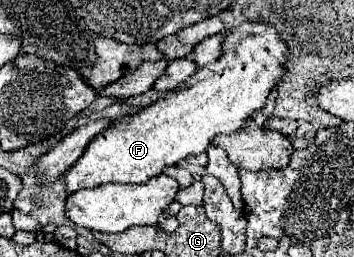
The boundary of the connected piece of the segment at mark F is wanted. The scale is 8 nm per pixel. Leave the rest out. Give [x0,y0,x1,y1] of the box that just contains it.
[62,21,288,195]

